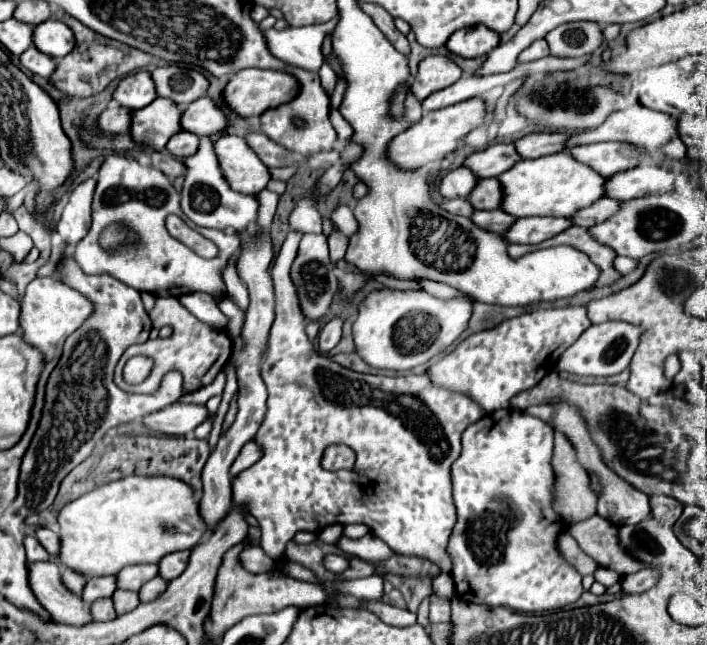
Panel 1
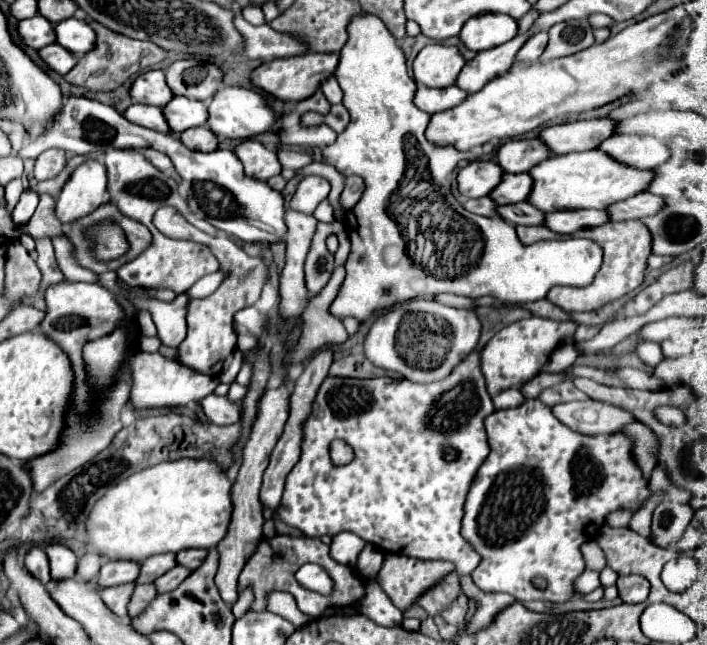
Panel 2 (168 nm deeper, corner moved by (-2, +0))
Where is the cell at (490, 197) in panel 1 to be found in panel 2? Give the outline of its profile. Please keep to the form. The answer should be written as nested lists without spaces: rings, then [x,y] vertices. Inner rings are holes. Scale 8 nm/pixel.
[[[506,173],[502,183],[490,193],[490,197],[494,201],[498,201],[500,205],[510,205],[510,203],[520,203],[526,201],[528,195],[532,193],[532,177],[528,173]]]

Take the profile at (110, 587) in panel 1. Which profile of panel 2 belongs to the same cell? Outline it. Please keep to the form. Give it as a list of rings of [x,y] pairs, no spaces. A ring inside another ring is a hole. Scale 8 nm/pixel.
[[[126,559],[108,561],[100,569],[98,583],[100,583],[100,587],[114,587],[114,585],[136,581],[138,579],[138,567],[140,567],[138,561],[126,561]]]

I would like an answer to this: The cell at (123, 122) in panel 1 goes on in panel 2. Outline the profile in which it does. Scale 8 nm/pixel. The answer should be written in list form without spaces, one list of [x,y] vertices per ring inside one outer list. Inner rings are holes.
[[[130,105],[124,113],[126,119],[130,119],[132,123],[138,123],[146,129],[154,129],[154,131],[160,131],[160,133],[166,133],[166,135],[172,135],[170,127],[168,127],[168,121],[162,113],[162,107],[154,107],[154,105]]]

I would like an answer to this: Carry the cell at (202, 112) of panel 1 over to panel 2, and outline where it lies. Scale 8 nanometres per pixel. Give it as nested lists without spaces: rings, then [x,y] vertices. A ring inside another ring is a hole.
[[[224,85],[208,103],[208,113],[210,113],[208,127],[220,139],[248,139],[252,135],[266,133],[276,127],[276,115],[274,109],[268,105],[266,97],[260,91],[244,89],[236,85]]]

